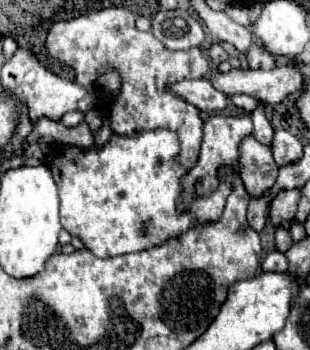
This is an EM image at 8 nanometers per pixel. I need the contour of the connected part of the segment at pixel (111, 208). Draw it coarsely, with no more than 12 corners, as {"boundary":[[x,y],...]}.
{"boundary":[[175,131],[55,145],[61,225],[103,259],[217,221],[237,179],[181,211]]}

